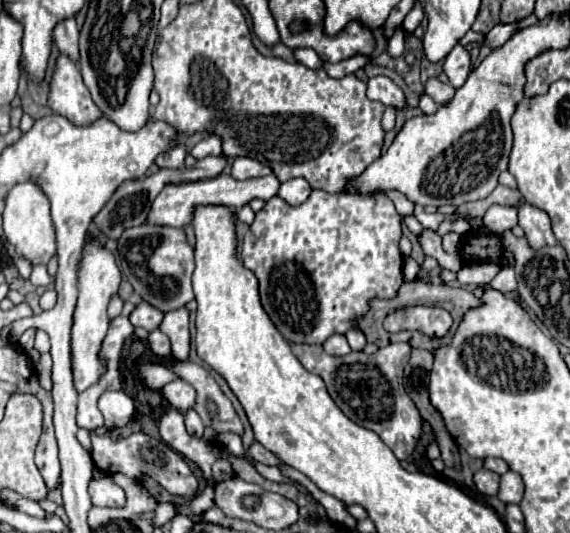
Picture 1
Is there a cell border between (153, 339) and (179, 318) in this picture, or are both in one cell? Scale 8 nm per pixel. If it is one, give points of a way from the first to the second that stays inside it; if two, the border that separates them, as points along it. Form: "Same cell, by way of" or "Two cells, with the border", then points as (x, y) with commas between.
Two cells, with the border (159, 328), (170, 339), (170, 354)

